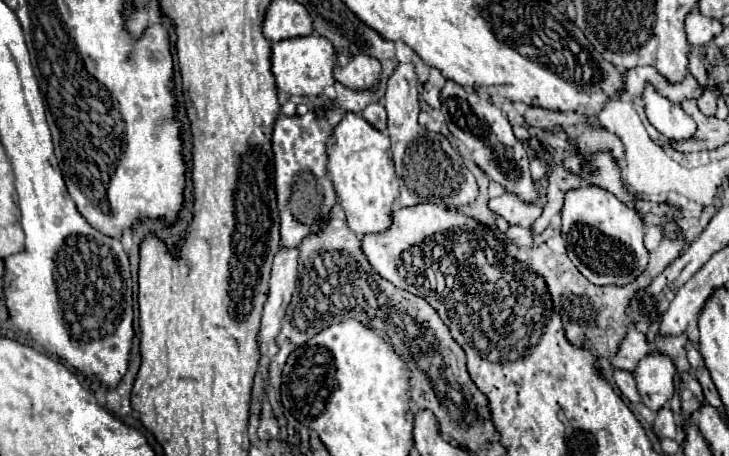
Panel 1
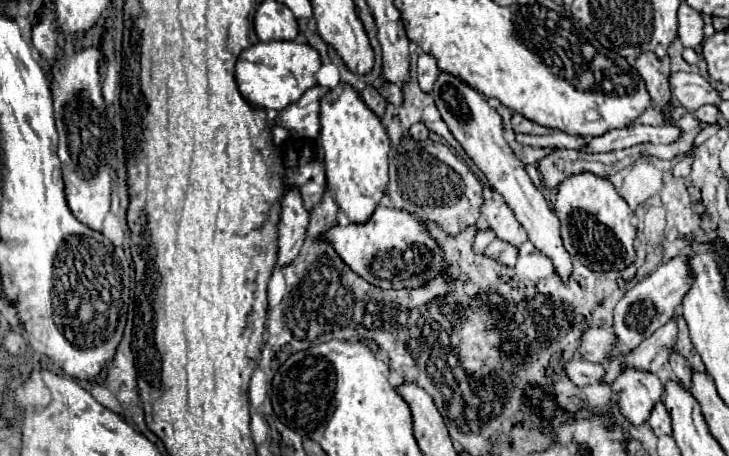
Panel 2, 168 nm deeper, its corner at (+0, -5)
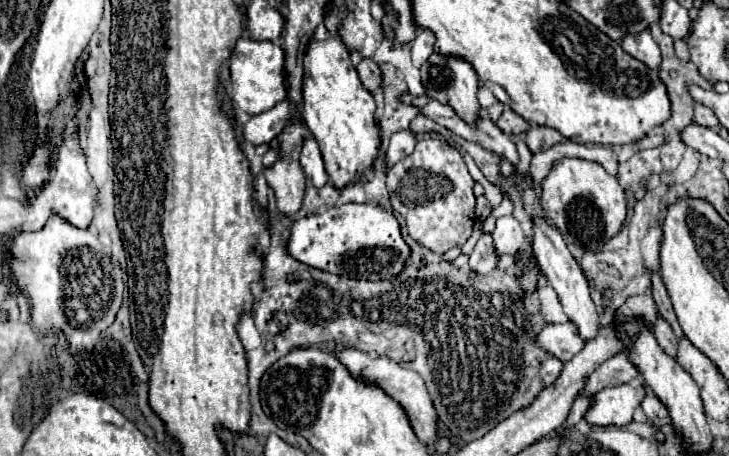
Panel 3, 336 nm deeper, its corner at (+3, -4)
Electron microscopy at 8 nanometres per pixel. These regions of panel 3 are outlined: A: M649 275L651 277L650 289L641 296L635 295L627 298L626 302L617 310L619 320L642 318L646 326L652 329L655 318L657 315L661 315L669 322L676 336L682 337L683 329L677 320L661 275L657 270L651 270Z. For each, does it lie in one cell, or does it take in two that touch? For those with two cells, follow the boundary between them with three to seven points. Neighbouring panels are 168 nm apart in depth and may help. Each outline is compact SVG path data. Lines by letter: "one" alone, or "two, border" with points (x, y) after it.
A: two, border (650, 288), (651, 297), (658, 314)

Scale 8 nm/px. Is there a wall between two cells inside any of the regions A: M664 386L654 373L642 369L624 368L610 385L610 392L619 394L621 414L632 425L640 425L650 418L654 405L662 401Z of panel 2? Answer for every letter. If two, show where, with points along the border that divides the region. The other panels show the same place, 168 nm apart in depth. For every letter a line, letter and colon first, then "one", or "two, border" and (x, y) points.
A: one

